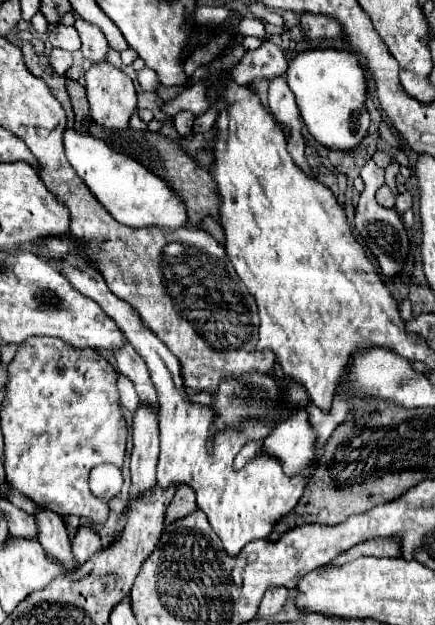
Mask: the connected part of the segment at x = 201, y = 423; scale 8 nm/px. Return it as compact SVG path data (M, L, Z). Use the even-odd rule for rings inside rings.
M77 253L67 255L63 261L51 261L51 265L67 277L67 281L85 297L93 299L125 333L127 341L137 349L137 353L147 363L151 381L159 397L159 463L157 463L157 485L167 489L171 485L189 485L197 493L197 507L207 515L209 525L223 541L225 551L235 557L249 541L269 537L273 525L285 517L299 501L305 491L307 479L287 477L281 463L269 455L257 455L243 469L235 469L233 459L247 441L257 441L269 435L279 417L267 421L251 421L241 431L227 429L213 437L213 453L207 453L209 427L213 423L213 411L207 405L197 405L187 399L181 365L177 357L167 349L167 345L141 321L139 313L123 299L113 295L103 279L103 275Z

